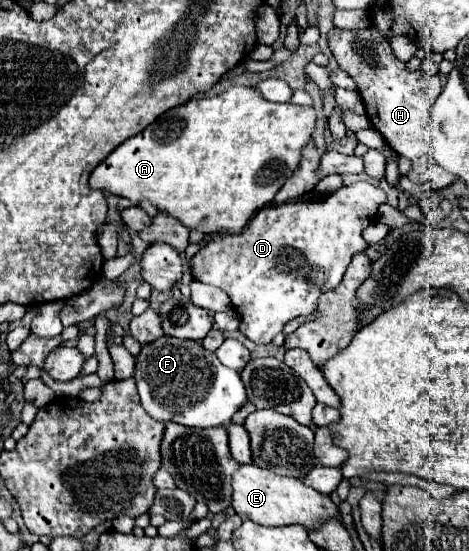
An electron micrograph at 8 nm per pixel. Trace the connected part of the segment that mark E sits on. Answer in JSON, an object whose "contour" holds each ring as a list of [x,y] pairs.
{"contour":[[[242,464],[232,480],[232,508],[242,520],[254,520],[262,526],[290,526],[300,524],[308,530],[314,530],[322,524],[322,520],[340,518],[338,506],[330,500],[330,496],[308,488],[298,478],[284,478],[270,470],[262,470],[254,464]]]}

